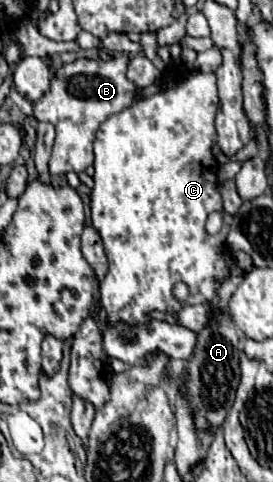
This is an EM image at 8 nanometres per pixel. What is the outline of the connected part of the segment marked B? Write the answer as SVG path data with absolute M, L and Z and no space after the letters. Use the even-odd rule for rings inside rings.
M117 53L109 61L77 59L57 69L51 79L49 93L35 103L37 121L49 121L55 125L57 137L53 145L53 155L49 159L49 173L53 179L63 177L67 171L85 171L93 165L93 141L99 125L115 113L131 107L139 101L139 87L127 79L129 57Z

